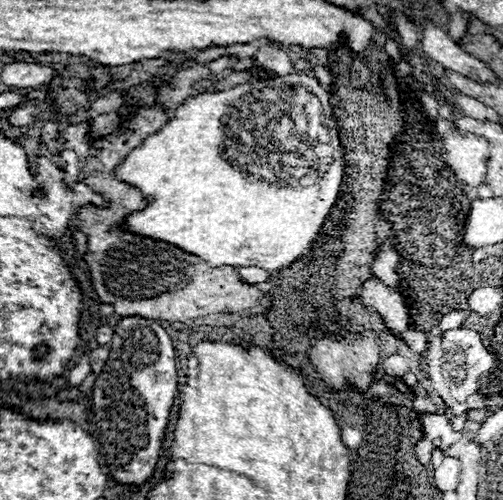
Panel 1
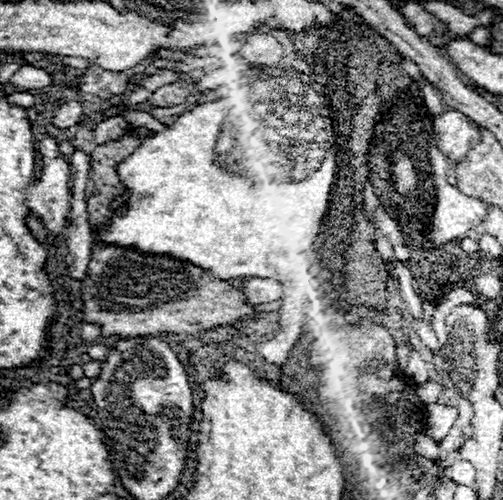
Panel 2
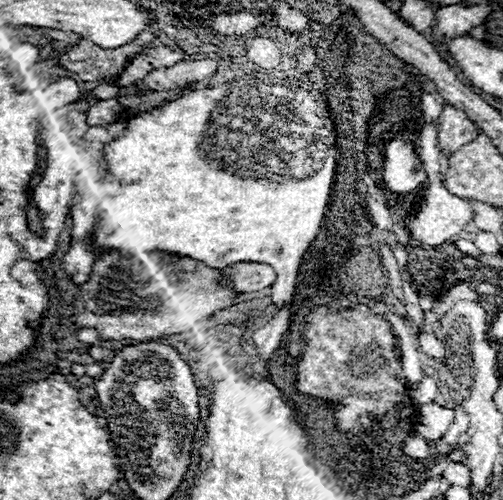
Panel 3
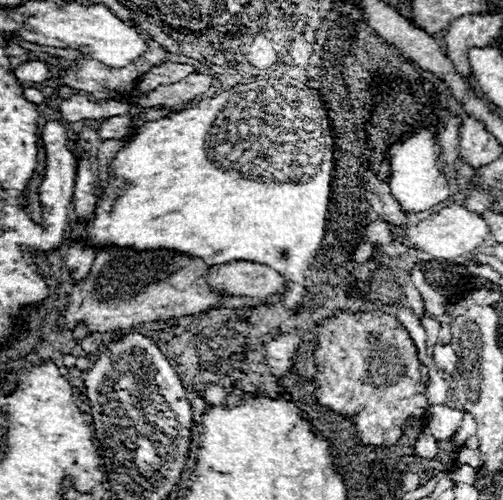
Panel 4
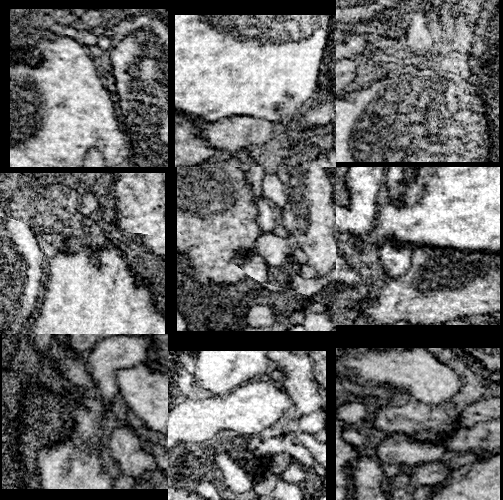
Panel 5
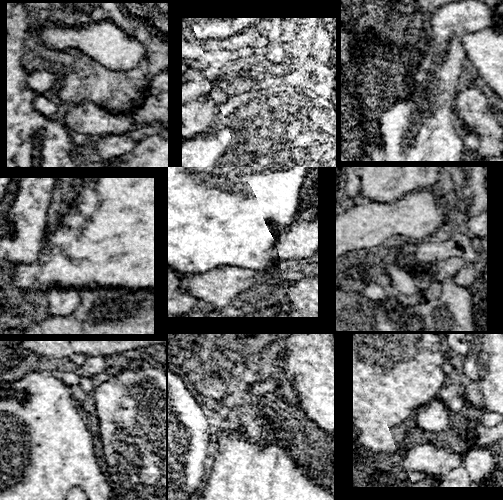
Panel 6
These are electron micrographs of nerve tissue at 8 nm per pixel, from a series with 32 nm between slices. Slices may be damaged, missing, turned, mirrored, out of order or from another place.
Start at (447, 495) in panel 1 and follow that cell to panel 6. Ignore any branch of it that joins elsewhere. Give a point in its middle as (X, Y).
(479, 461)

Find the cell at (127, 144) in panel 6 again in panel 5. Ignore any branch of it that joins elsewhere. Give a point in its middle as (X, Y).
(429, 474)

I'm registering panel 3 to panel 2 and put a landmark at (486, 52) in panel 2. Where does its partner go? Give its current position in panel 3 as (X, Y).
(483, 47)

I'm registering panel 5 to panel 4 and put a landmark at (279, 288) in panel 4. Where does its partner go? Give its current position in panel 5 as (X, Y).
(272, 138)

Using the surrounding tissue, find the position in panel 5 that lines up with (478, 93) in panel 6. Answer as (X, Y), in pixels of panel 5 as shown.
(133, 430)

